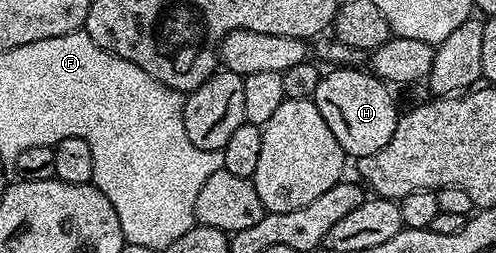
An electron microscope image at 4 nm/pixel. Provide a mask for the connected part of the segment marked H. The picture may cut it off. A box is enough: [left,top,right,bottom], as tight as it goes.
[313,67,400,156]

